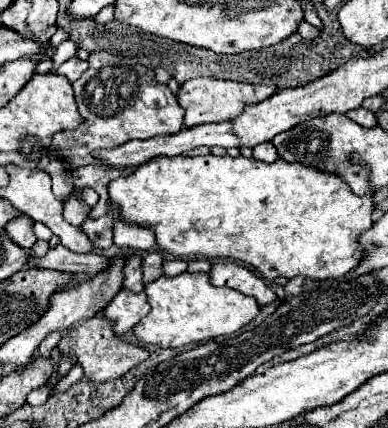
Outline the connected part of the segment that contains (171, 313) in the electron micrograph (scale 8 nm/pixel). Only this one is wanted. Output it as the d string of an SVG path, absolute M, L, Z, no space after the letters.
M201 272L161 276L161 280L147 284L145 292L151 304L151 312L139 324L135 324L133 330L141 342L161 348L177 348L233 334L259 314L259 304L253 296L245 296L231 288L215 288L209 284L209 276Z

